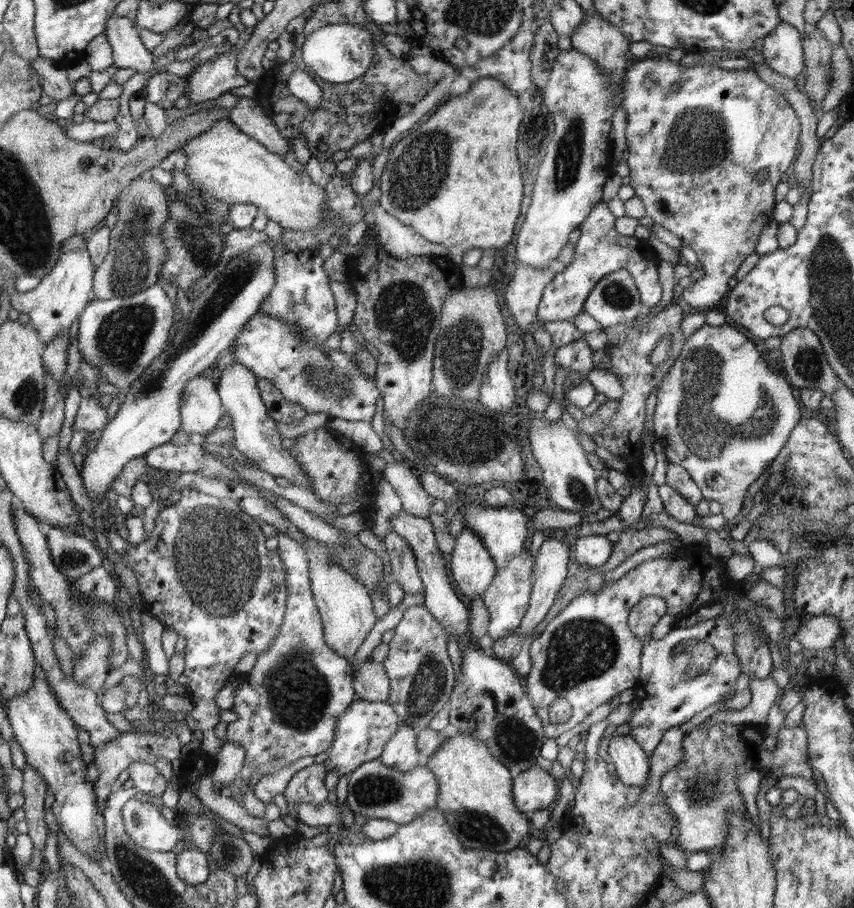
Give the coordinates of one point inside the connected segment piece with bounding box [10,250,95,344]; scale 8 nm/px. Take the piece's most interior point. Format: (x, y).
(61, 297)

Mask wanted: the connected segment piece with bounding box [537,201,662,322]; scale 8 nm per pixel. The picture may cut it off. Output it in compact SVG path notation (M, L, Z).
M603 201L599 202L579 226L581 235L575 244L573 261L565 270L555 273L552 282L544 288L537 310L540 322L568 321L583 312L584 301L596 283L609 272L626 269L633 276L644 308L655 307L662 300L662 286L658 281L660 259L648 241L636 239L634 235L623 235L615 229L616 216Z

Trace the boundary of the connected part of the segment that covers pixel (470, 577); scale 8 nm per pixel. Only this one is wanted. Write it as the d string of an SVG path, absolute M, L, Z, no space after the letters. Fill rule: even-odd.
M469 528L455 539L452 557L448 558L449 572L466 598L482 598L486 588L495 580L497 566L488 549Z

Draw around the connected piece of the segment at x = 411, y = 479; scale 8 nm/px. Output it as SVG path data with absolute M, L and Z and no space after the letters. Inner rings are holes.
M398 459L392 464L387 463L380 473L396 489L404 511L428 519L434 498L423 489L415 469L402 466Z

